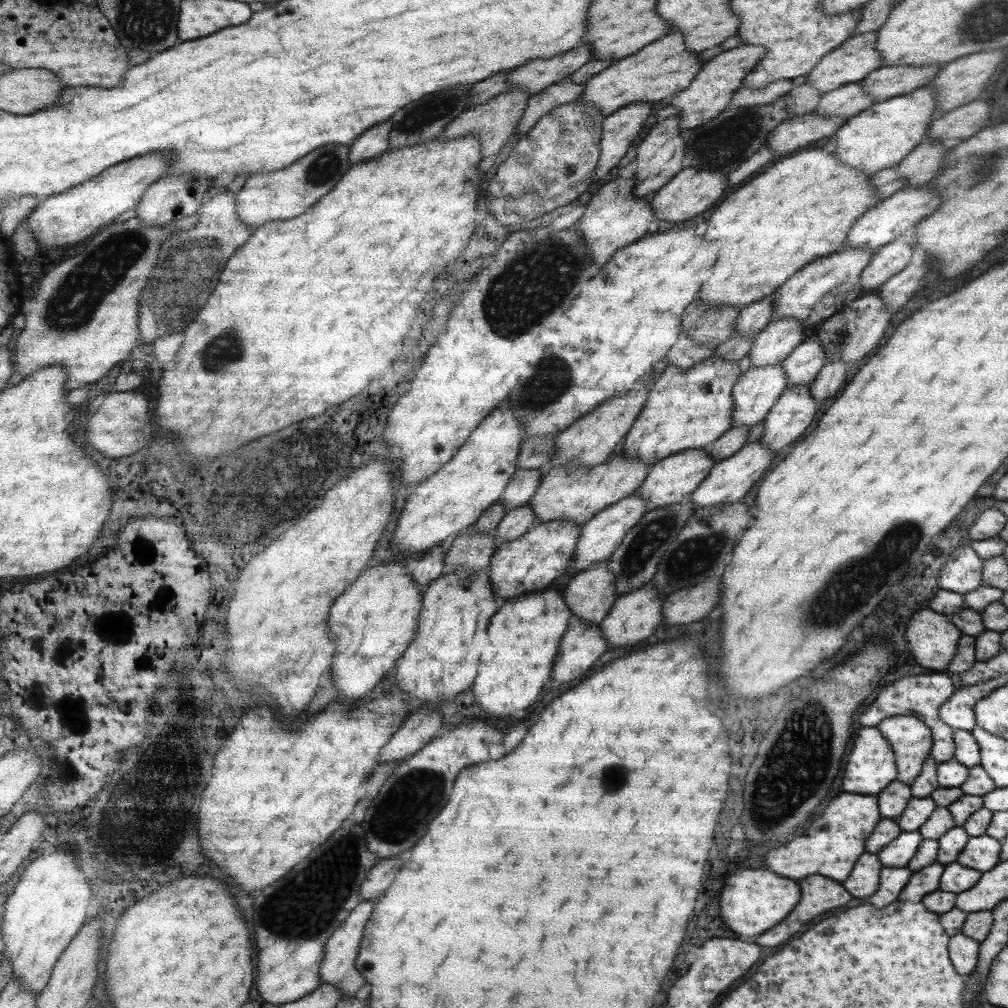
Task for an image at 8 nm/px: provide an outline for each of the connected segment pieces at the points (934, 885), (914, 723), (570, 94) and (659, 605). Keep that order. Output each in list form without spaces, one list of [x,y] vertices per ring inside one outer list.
[[[936,862],[917,870],[914,873],[916,876],[912,874],[910,882],[905,887],[906,890],[902,894],[902,900],[920,902],[926,894],[930,895],[934,890],[940,890],[945,867],[945,865]]]
[[[898,715],[884,719],[877,727],[895,750],[898,779],[908,785],[916,782],[935,744],[930,726],[919,717]]]
[[[566,77],[561,82],[544,88],[542,92],[531,95],[527,109],[524,111],[523,120],[515,134],[524,136],[538,122],[540,117],[546,116],[554,108],[578,102],[579,96],[584,90],[585,82],[572,83],[569,77]]]
[[[638,588],[630,591],[616,599],[615,606],[612,607],[611,614],[602,620],[599,625],[604,638],[608,640],[610,648],[630,648],[638,642],[642,642],[644,638],[652,636],[657,626],[663,621],[664,596],[660,596],[656,590],[648,590],[648,588]]]

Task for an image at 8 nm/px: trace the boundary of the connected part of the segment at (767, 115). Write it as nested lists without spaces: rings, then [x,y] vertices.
[[[788,94],[781,96],[778,101],[772,102],[768,106],[759,105],[751,109],[728,108],[707,123],[682,130],[682,139],[686,145],[686,156],[682,161],[683,168],[698,168],[698,170],[722,172],[726,175],[734,172],[738,165],[744,164],[765,145],[769,132],[788,118],[785,108],[787,98],[789,98]]]

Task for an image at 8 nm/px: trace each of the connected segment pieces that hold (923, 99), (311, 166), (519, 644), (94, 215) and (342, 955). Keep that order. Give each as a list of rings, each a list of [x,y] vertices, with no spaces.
[[[929,86],[915,92],[895,96],[884,103],[874,103],[867,110],[856,114],[840,127],[836,134],[836,149],[833,153],[860,172],[876,174],[886,168],[896,167],[903,162],[916,147],[924,143],[931,132],[932,122],[940,116],[938,96]]]
[[[328,144],[324,148],[316,148],[316,152],[310,152],[282,170],[249,175],[242,189],[237,192],[239,220],[256,228],[276,220],[300,216],[327,195],[351,168],[350,146],[346,148],[340,144]]]
[[[548,588],[514,596],[496,612],[488,636],[492,636],[490,650],[484,648],[486,660],[480,664],[480,684],[476,684],[474,700],[492,718],[506,718],[516,710],[528,708],[542,692],[550,672],[555,670],[562,636],[570,629],[575,613],[564,594]]]
[[[148,154],[109,168],[90,182],[80,184],[80,188],[42,199],[37,210],[27,219],[28,226],[34,230],[38,242],[46,251],[82,242],[98,234],[98,230],[112,225],[118,216],[138,207],[148,187],[171,172],[172,166],[168,162],[168,156],[164,154]]]
[[[376,898],[363,900],[354,911],[351,911],[351,914],[347,916],[342,926],[336,929],[328,940],[327,954],[321,968],[321,976],[323,978],[322,986],[323,984],[332,984],[332,986],[340,988],[340,992],[346,997],[354,997],[358,989],[366,984],[363,974],[360,973],[357,967],[357,962],[363,944],[363,938],[366,934],[367,923],[371,920],[372,914],[374,914],[376,900]]]

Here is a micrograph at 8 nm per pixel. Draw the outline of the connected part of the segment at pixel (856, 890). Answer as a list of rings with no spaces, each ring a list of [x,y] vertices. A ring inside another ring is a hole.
[[[877,855],[864,856],[860,864],[856,864],[856,872],[852,872],[852,880],[846,880],[842,884],[848,884],[848,892],[856,898],[872,896],[878,890],[878,876],[882,870],[882,864],[878,862]]]

